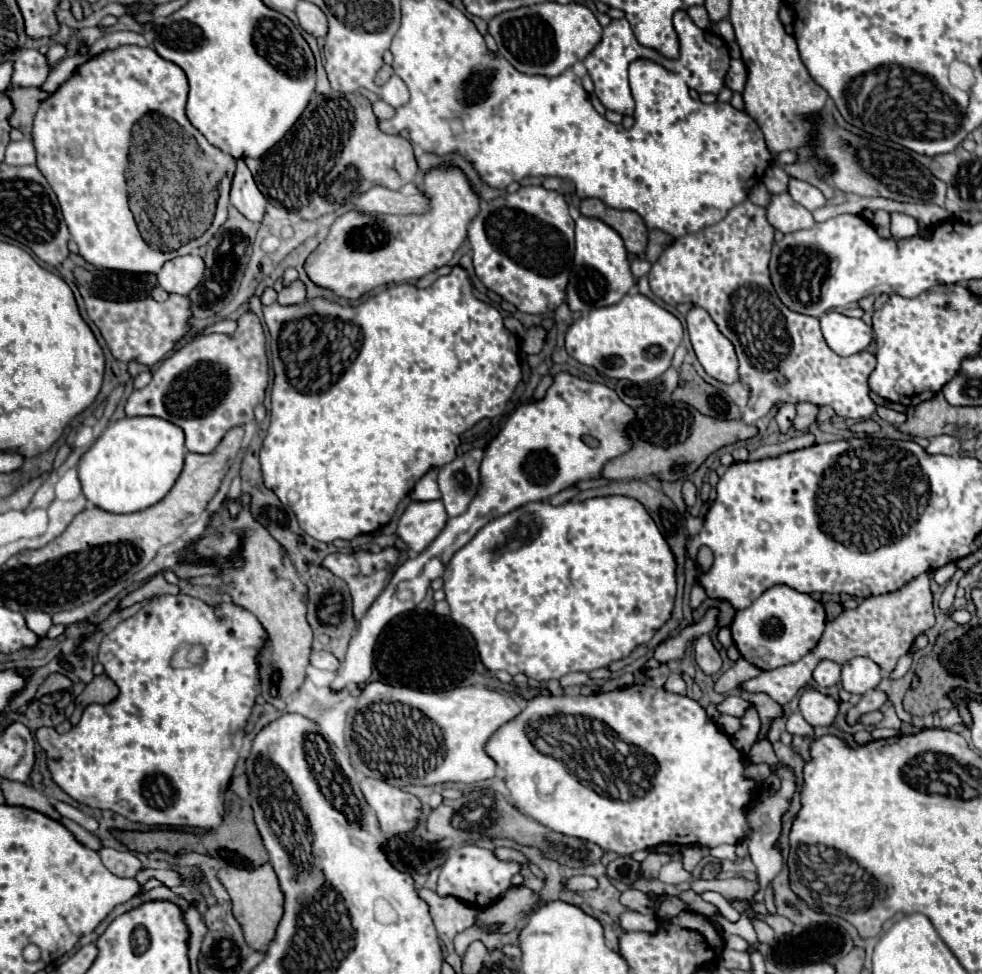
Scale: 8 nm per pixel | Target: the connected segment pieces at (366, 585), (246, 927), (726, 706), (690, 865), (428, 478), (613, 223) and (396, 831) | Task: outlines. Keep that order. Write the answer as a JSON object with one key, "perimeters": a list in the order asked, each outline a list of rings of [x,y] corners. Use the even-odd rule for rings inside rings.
{"perimeters":[[[[388,547],[388,549],[378,551],[378,553],[356,551],[356,553],[332,553],[332,555],[324,557],[322,567],[328,569],[328,571],[332,571],[336,577],[340,577],[340,579],[344,579],[348,583],[350,593],[352,593],[352,601],[354,601],[354,617],[356,617],[356,621],[362,619],[362,615],[372,605],[372,601],[384,589],[386,577],[392,573],[392,563],[398,561],[398,555],[400,555],[398,549]]],[[[264,863],[256,869],[238,869],[238,867],[226,867],[220,869],[218,873],[222,885],[228,889],[232,903],[234,903],[234,915],[238,919],[238,923],[242,925],[246,943],[256,949],[266,953],[270,941],[276,935],[276,927],[282,919],[284,913],[284,893],[280,891],[280,883],[276,879],[276,873],[272,869],[270,863]],[[268,941],[268,945],[266,945]]],[[[726,697],[724,701],[720,701],[718,705],[716,705],[716,711],[718,713],[722,713],[722,715],[734,715],[734,717],[742,717],[744,715],[744,711],[746,711],[746,707],[750,707],[752,703],[748,703],[748,701],[744,701],[742,697]]],[[[700,845],[682,847],[682,861],[684,861],[684,867],[686,867],[688,871],[694,871],[696,865],[698,865],[704,857],[708,857],[708,853],[710,853],[710,849],[700,847]]],[[[430,469],[412,489],[410,497],[414,501],[434,501],[434,499],[440,499],[440,489],[438,489],[438,483],[436,483],[436,471],[438,469]]],[[[582,199],[580,213],[584,217],[596,217],[610,225],[612,229],[616,229],[630,253],[640,257],[646,251],[648,229],[640,215],[636,215],[636,211],[618,211],[604,205],[600,199]]],[[[370,777],[360,783],[360,789],[386,835],[404,835],[416,827],[422,807],[418,797]]]]}

